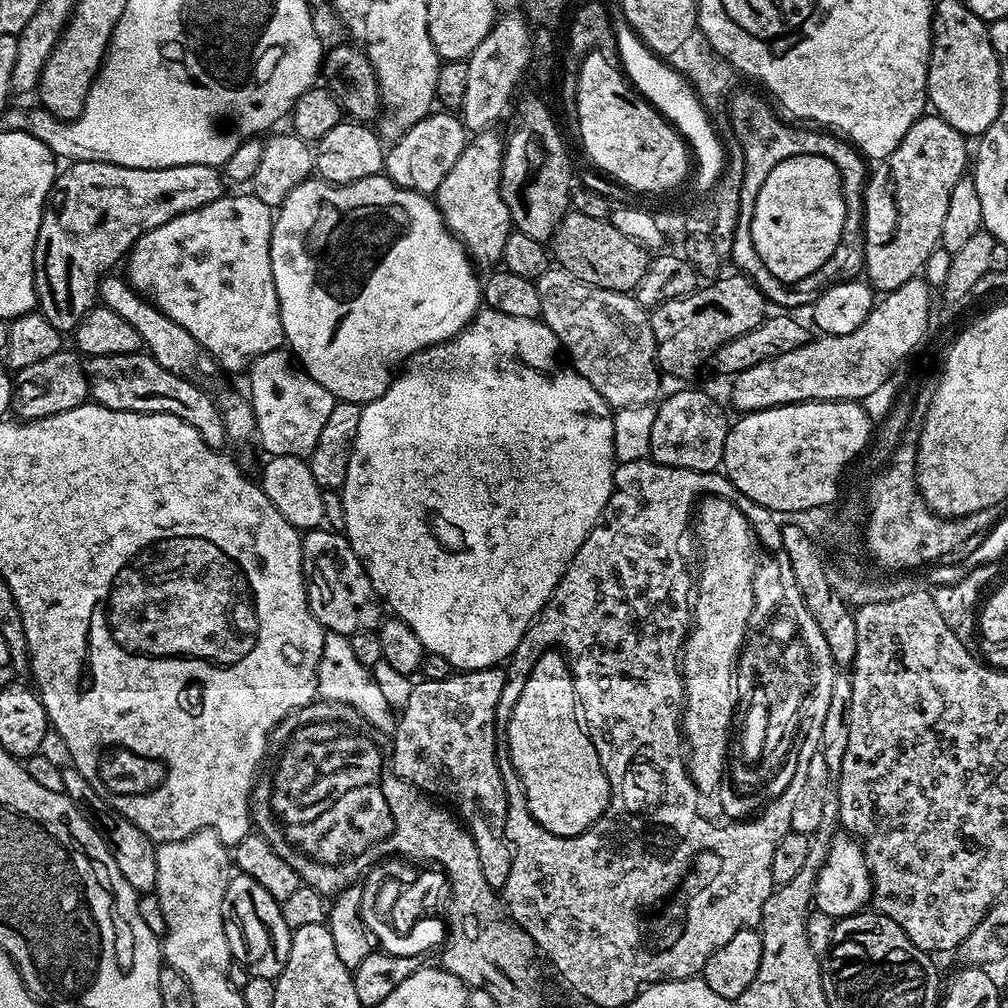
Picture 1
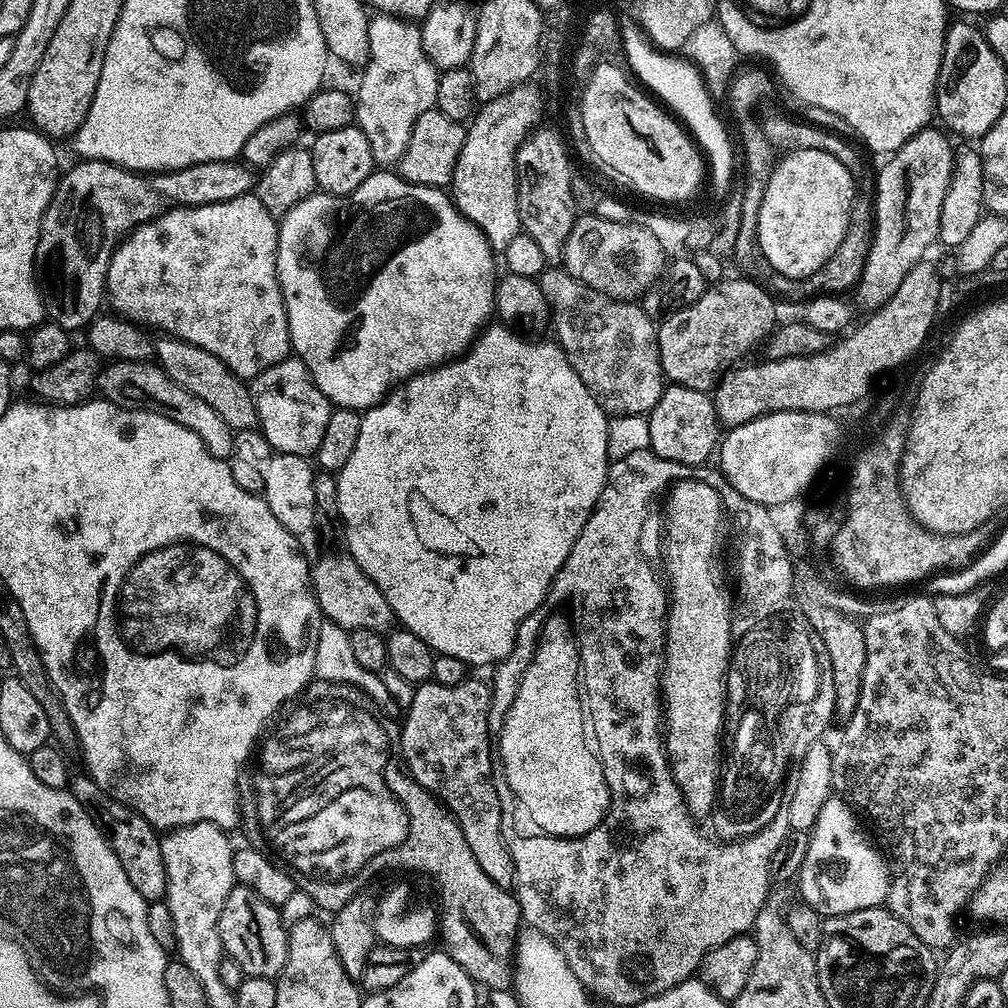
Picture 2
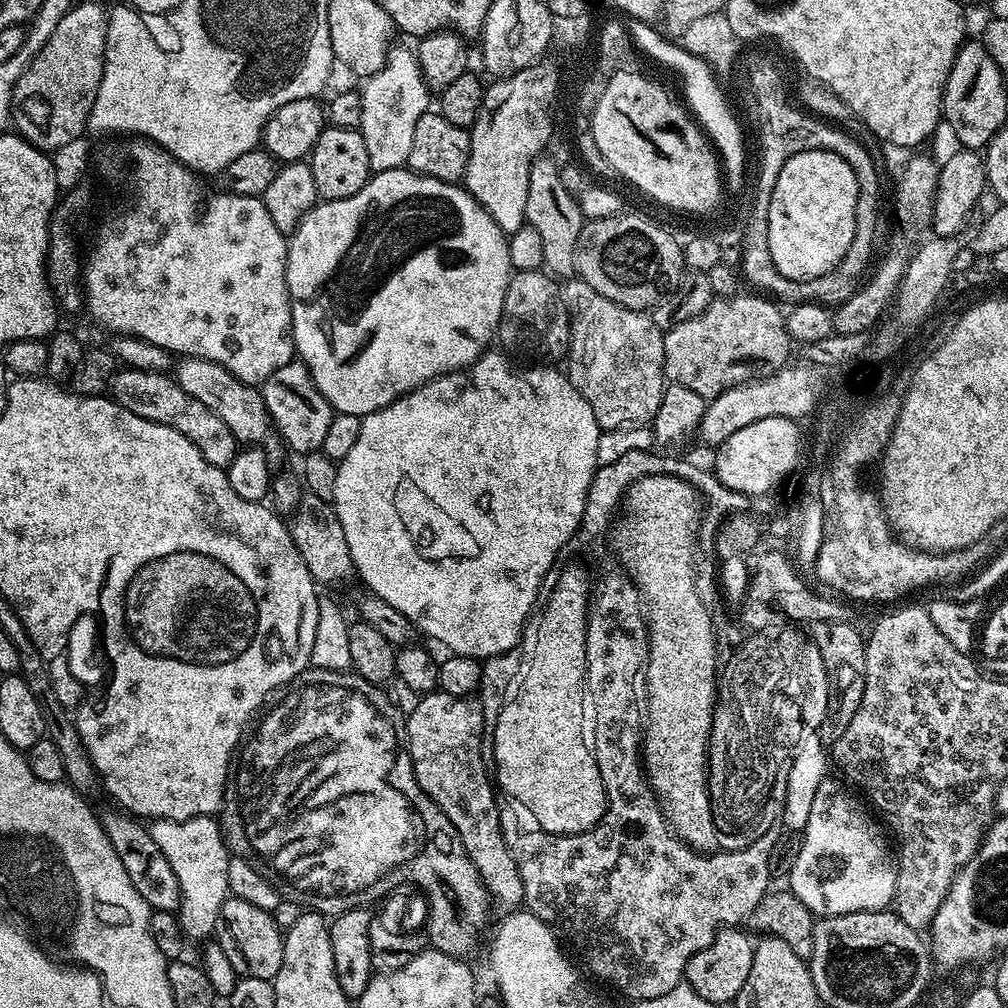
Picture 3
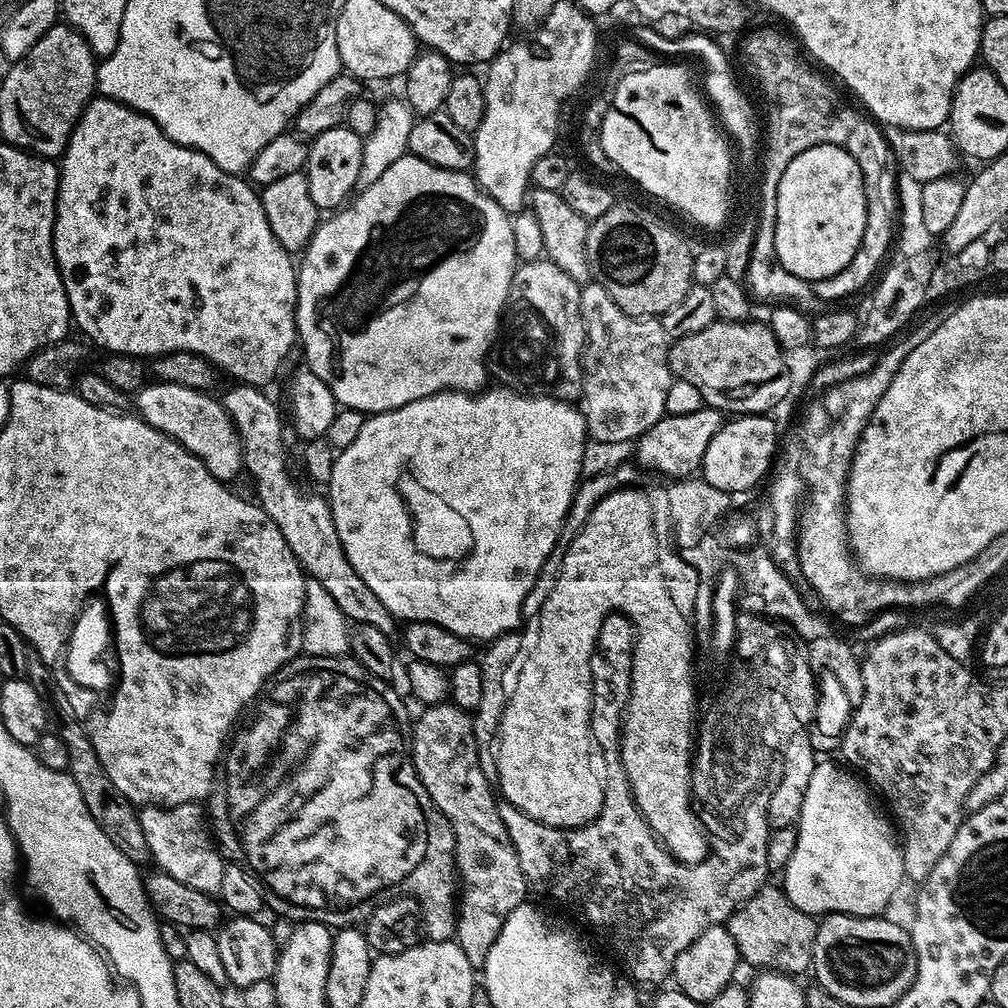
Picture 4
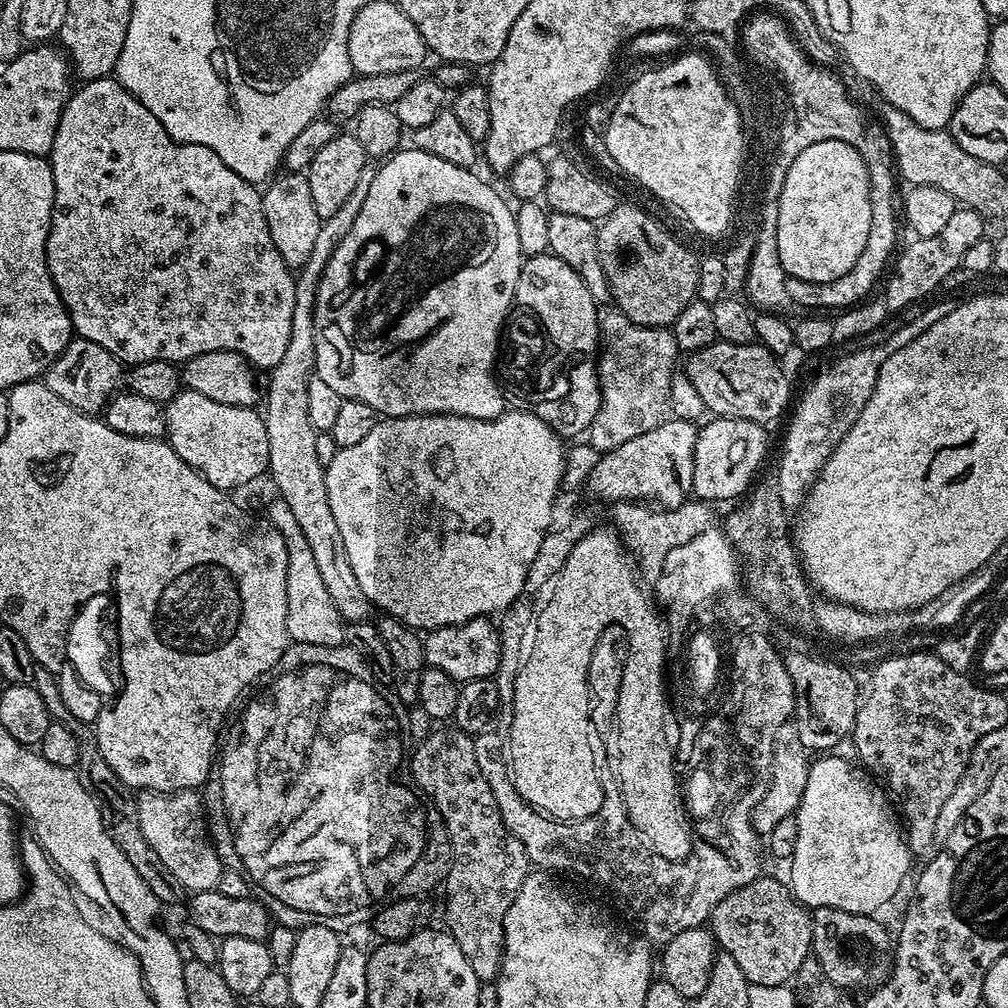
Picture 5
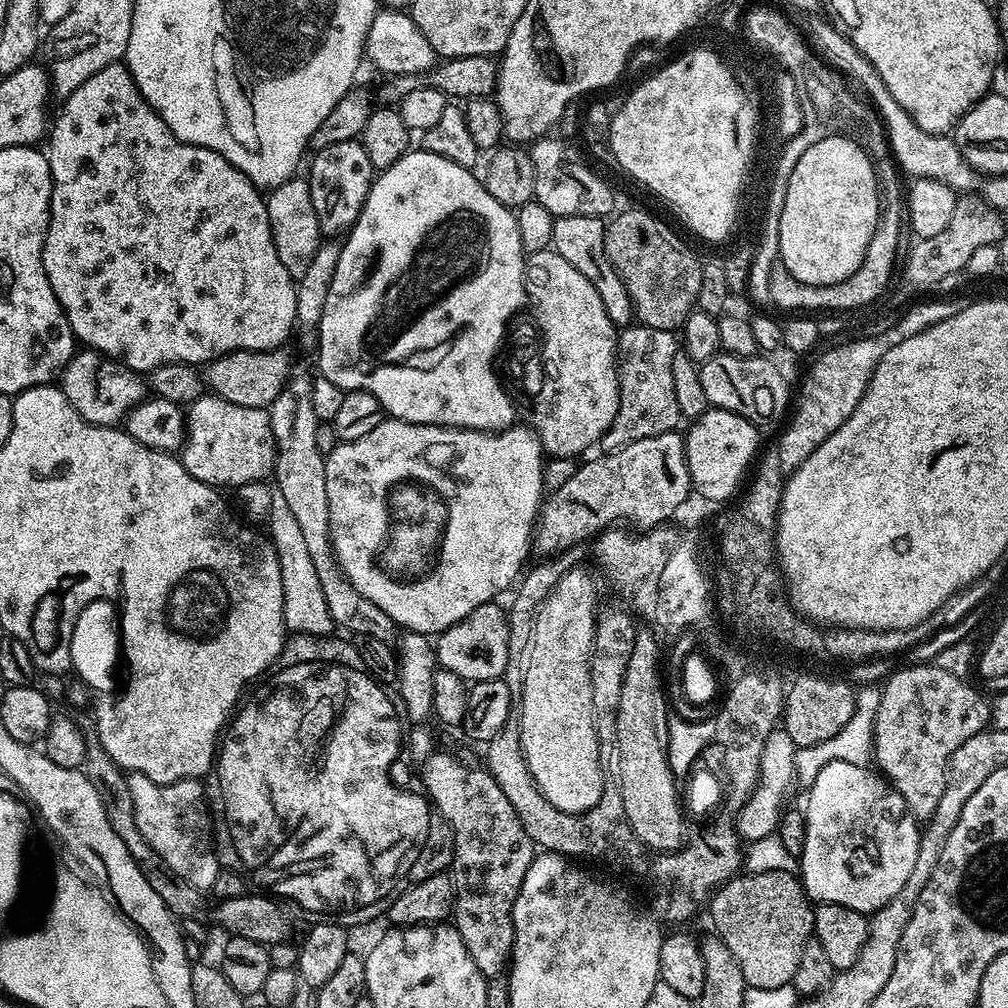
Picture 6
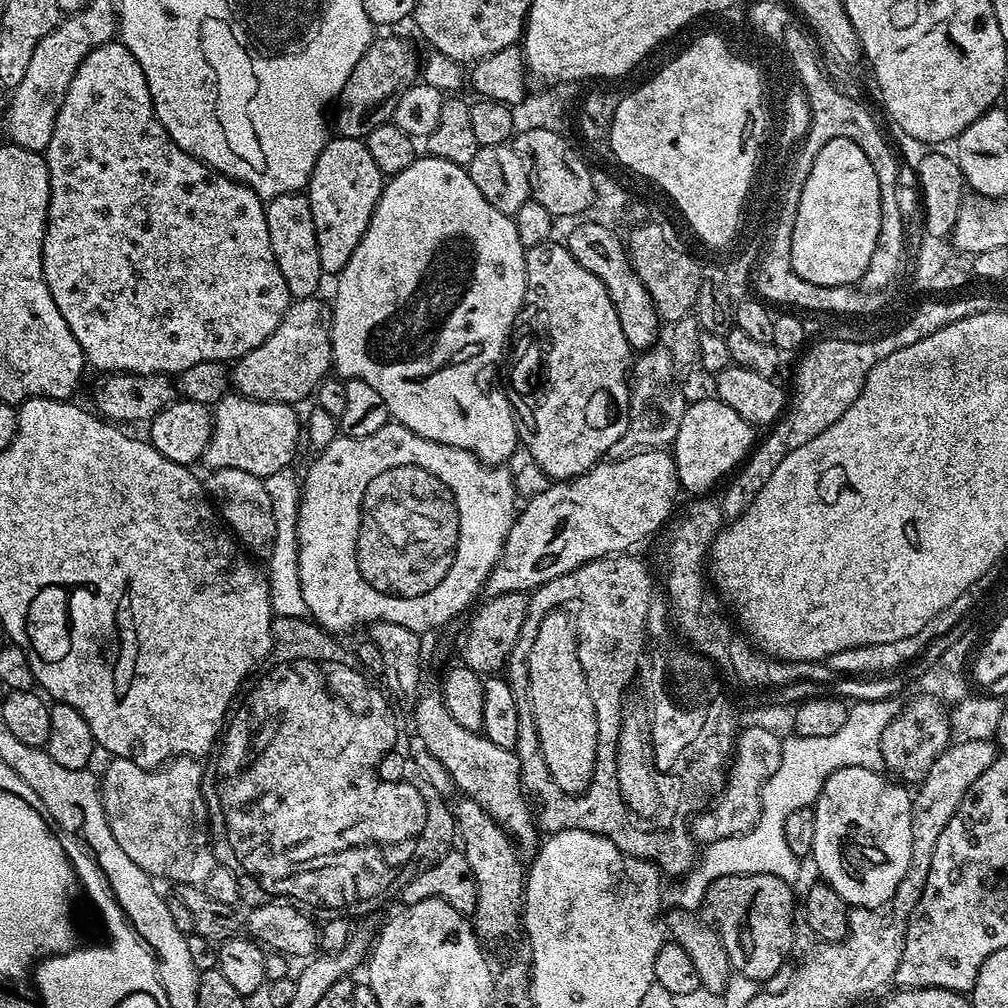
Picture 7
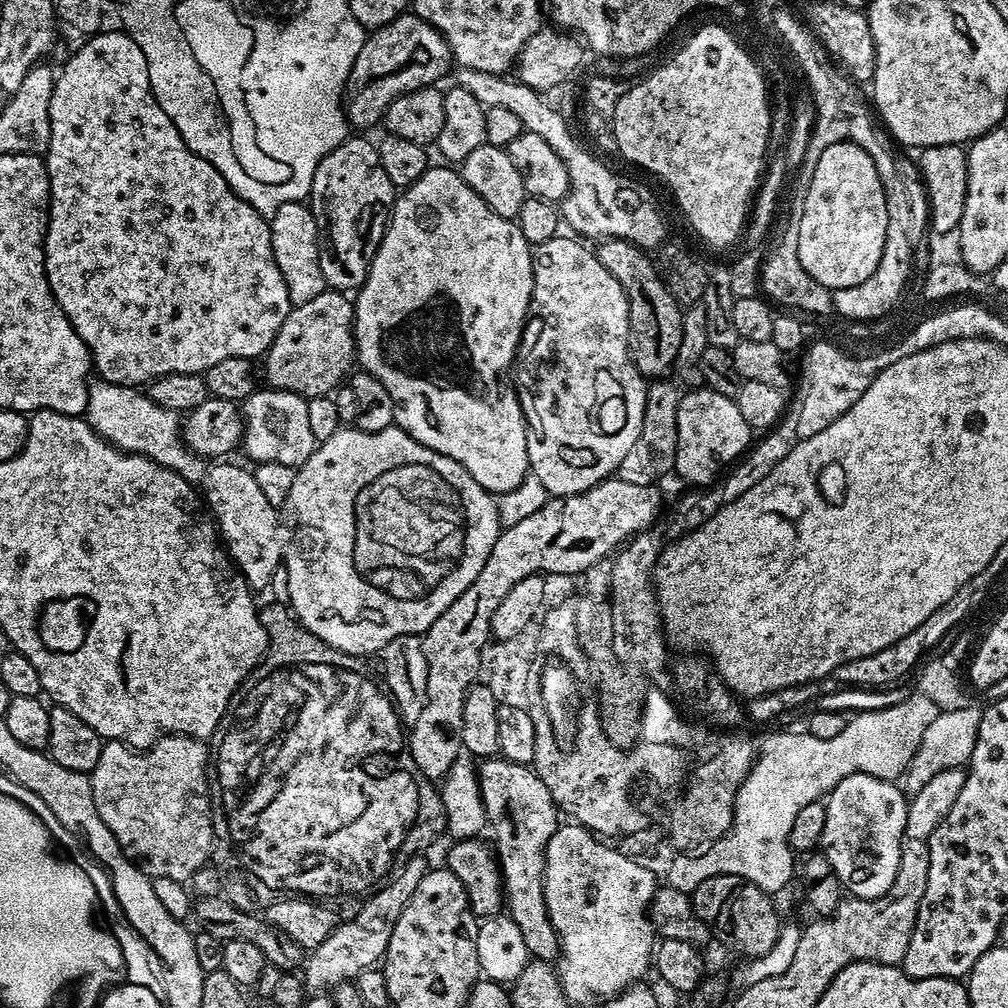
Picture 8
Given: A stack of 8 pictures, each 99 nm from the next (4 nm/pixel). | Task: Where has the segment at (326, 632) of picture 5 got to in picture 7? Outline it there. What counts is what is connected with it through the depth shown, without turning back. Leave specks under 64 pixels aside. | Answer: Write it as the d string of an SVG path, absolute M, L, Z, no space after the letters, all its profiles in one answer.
M286 467L274 470L274 474L263 477L274 514L274 538L266 556L266 575L273 613L282 618L305 618L308 616L308 607L306 598L302 598L302 578L299 577L298 568L298 510L302 484L292 471L291 467Z

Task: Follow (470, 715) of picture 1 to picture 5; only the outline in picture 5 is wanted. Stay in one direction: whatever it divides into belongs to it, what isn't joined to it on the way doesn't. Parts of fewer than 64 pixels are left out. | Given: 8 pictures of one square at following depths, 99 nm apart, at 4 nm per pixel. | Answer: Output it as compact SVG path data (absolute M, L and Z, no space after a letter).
M455 726L437 727L426 739L419 741L415 745L416 753L412 756L412 776L416 779L417 785L415 784L415 787L421 793L424 791L432 799L431 807L442 814L442 818L446 822L446 830L450 834L450 842L452 843L452 865L448 871L448 879L446 881L448 901L444 904L444 920L448 923L445 924L446 930L458 942L462 954L466 954L466 962L470 962L470 970L474 970L476 977L482 982L492 982L499 977L504 962L504 919L506 918L506 910L510 910L514 898L518 898L518 890L522 890L522 882L530 871L530 861L526 850L522 846L522 842L518 842L518 838L514 838L514 834L508 829L506 822L502 822L502 814L498 810L498 802L494 802L494 790L490 790L490 782L486 782L486 778L482 778L482 770L478 770L478 758L474 754L475 745L475 739L460 728Z

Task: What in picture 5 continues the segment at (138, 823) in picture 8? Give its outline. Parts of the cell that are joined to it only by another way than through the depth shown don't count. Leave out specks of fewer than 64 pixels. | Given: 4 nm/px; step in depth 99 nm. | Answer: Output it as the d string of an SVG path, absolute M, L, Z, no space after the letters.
M196 790L186 792L145 792L141 791L136 798L138 806L138 822L142 822L142 834L146 834L146 842L154 846L158 858L162 858L162 866L185 890L212 890L219 885L222 863L212 840L208 837L208 820L204 817L204 804L200 801L201 793Z

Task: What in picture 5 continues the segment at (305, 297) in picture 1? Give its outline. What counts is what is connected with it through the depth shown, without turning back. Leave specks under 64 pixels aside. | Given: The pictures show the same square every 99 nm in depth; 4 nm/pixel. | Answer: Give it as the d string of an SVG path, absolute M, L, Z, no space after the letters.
M404 146L393 152L381 164L384 165L379 165L376 168L374 182L370 182L370 194L366 194L366 202L362 202L362 210L358 210L358 218L354 218L354 226L350 226L350 232L346 234L346 238L342 238L342 242L338 242L334 254L330 255L330 260L326 262L325 272L322 274L320 285L317 288L317 302L313 308L314 350L316 351L315 375L320 376L322 382L328 383L334 390L338 390L338 394L343 396L344 399L366 402L366 406L370 406L377 414L384 418L395 418L397 416L465 416L466 418L478 418L479 420L493 420L501 416L506 410L506 404L504 404L506 393L498 383L493 368L498 360L500 333L504 327L505 320L508 319L508 313L512 311L512 306L516 299L518 274L520 273L520 265L522 263L522 253L518 246L516 213L510 207L510 204L508 208L507 202L482 177L475 176L475 171L454 166L454 162L442 162L442 158L434 158L434 154L426 154L417 148Z

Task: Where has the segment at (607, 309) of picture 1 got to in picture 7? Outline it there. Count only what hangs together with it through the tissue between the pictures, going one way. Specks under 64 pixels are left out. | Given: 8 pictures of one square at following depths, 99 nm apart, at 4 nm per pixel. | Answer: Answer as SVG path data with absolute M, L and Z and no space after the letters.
M653 346L641 351L640 356L630 364L630 387L628 405L630 418L628 429L611 450L613 457L627 456L633 452L642 452L649 448L667 449L675 445L678 426L682 426L682 414L686 407L684 395L680 393L680 383L674 378L672 354L667 347Z

